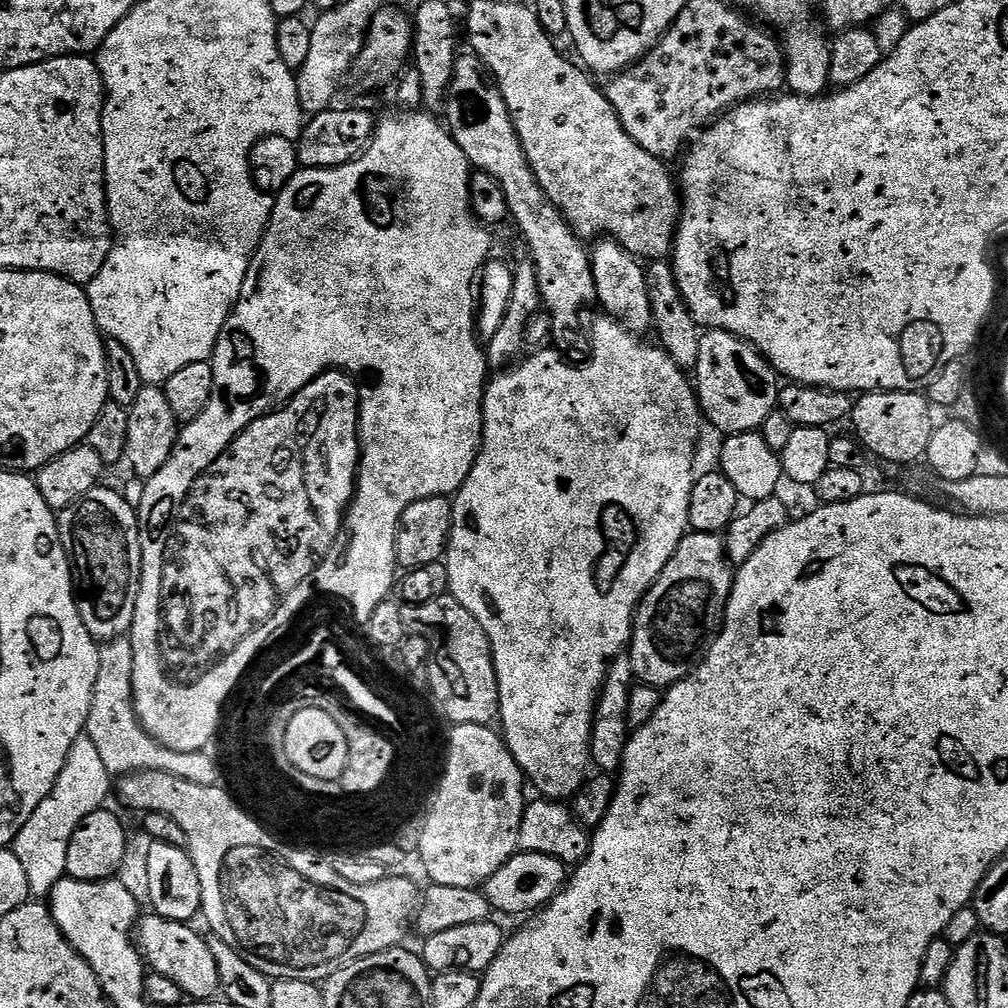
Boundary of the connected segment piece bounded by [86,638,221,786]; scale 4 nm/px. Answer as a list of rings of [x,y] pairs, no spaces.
[[[121,638],[101,643],[98,666],[100,677],[94,686],[94,702],[86,735],[98,746],[102,762],[106,762],[109,773],[165,772],[178,778],[186,778],[186,782],[194,782],[198,786],[217,786],[221,783],[220,768],[216,765],[215,758],[208,756],[207,751],[175,752],[163,748],[140,725],[135,707],[130,706],[134,674],[134,650],[131,639]]]

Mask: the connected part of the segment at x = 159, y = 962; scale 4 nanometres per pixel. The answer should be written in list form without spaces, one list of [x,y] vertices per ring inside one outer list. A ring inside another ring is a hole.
[[[155,914],[145,915],[138,924],[138,947],[147,967],[182,986],[185,997],[208,1000],[220,992],[218,962],[214,958],[214,950],[210,950],[208,940],[200,937],[192,927],[191,923],[183,920],[167,920]]]

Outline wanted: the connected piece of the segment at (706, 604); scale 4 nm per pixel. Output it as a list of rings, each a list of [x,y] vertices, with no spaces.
[[[689,531],[683,538],[682,542],[678,542],[678,550],[674,554],[674,558],[670,558],[670,562],[666,562],[666,566],[662,570],[662,574],[652,583],[650,590],[640,600],[639,606],[636,607],[636,617],[632,619],[632,642],[630,645],[630,663],[633,670],[636,671],[636,680],[641,684],[648,684],[652,688],[667,690],[680,680],[684,680],[687,676],[691,676],[698,661],[702,656],[702,648],[696,644],[707,645],[716,639],[721,627],[724,608],[728,605],[728,599],[732,593],[732,581],[734,579],[734,568],[730,563],[729,557],[726,555],[726,540],[723,535],[715,532],[694,532]]]

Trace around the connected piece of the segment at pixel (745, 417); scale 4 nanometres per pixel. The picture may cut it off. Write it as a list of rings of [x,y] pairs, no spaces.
[[[714,328],[700,337],[694,387],[703,419],[707,423],[709,420],[723,434],[731,434],[763,429],[766,418],[777,411],[782,380],[768,359],[750,341]]]

